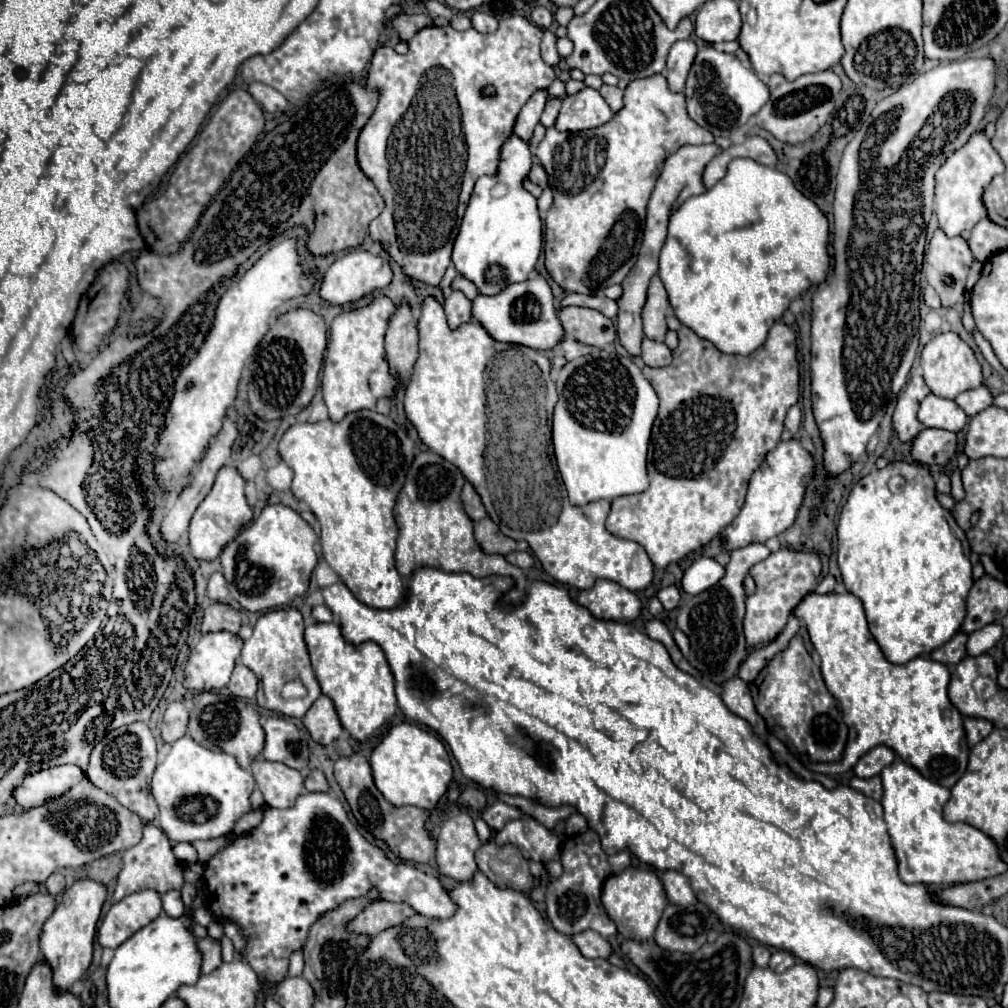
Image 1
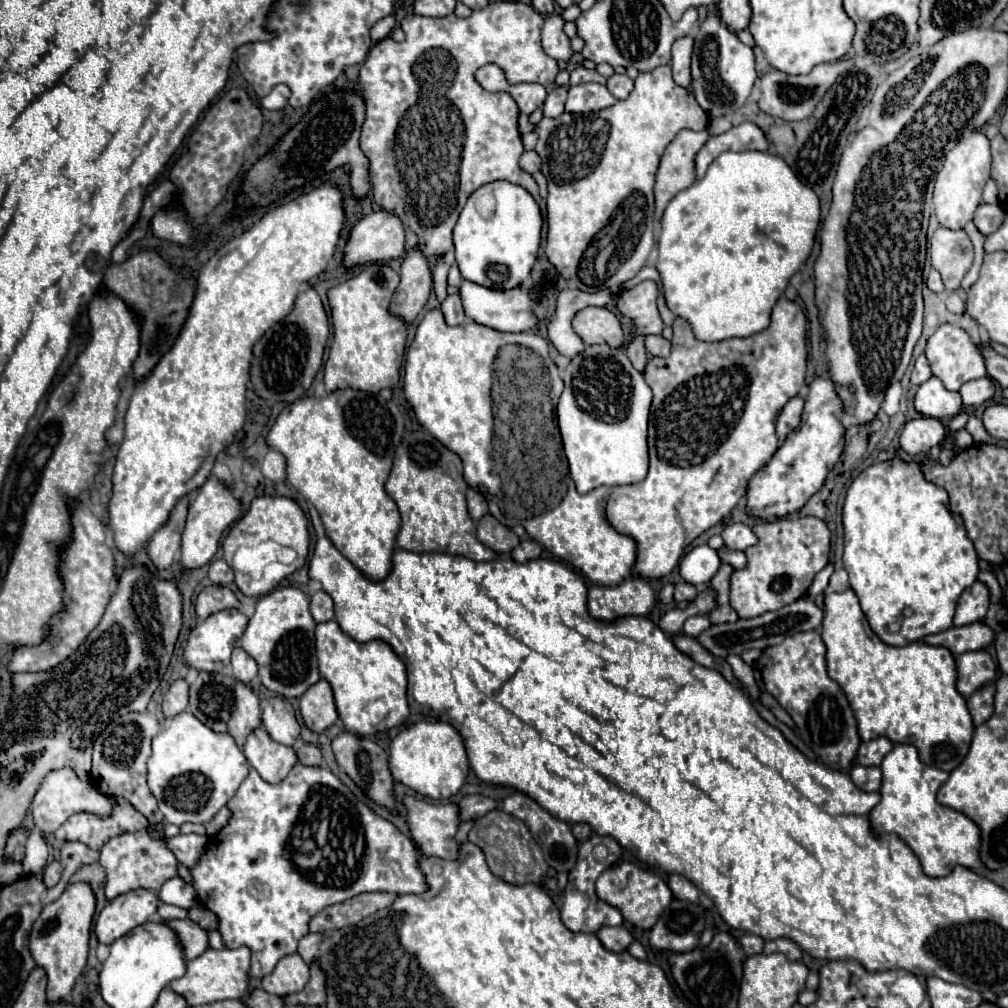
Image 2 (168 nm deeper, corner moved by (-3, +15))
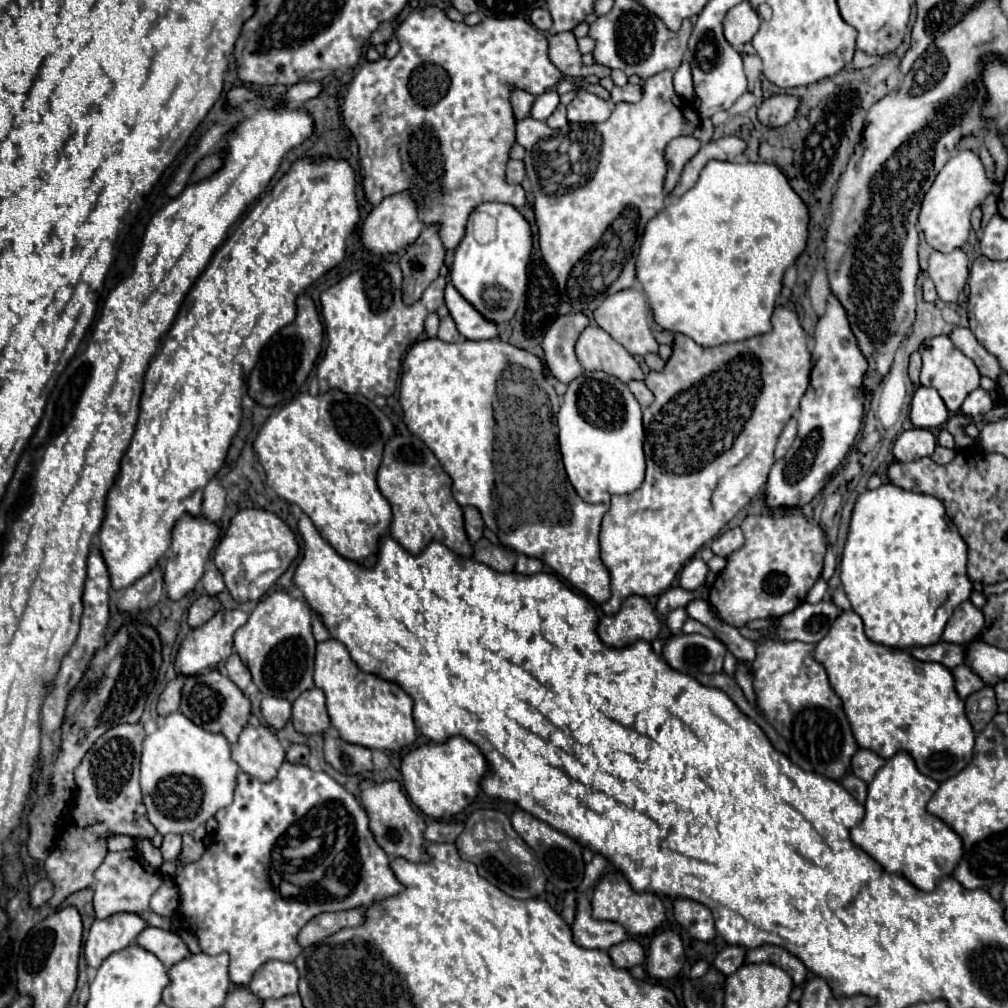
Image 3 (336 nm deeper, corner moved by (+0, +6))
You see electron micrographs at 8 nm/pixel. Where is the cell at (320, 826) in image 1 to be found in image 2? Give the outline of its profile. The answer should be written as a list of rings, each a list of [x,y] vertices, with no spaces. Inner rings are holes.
[[[297,763],[289,777],[277,785],[263,781],[259,773],[251,769],[233,801],[229,801],[229,809],[233,813],[229,823],[221,829],[221,835],[217,833],[209,839],[205,855],[191,869],[191,875],[199,901],[219,919],[219,931],[225,945],[229,949],[237,949],[241,945],[251,949],[251,977],[267,977],[273,973],[279,959],[293,955],[299,939],[309,933],[309,921],[329,905],[365,891],[403,895],[425,893],[429,889],[413,843],[399,833],[393,823],[375,815],[325,767],[305,767]],[[319,825],[327,829],[323,843],[331,841],[331,855],[327,857],[323,855],[323,849],[319,851],[313,843],[317,841]]]

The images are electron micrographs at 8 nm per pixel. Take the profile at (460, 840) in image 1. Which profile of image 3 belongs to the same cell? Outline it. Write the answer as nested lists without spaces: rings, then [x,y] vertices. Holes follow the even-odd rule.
[[[362,780],[358,784],[360,788],[360,802],[368,814],[368,826],[370,832],[376,840],[376,844],[388,854],[388,858],[392,856],[402,856],[410,862],[424,862],[430,856],[426,854],[426,840],[424,840],[424,820],[420,814],[416,814],[406,798],[406,794],[400,788],[400,782],[396,780],[386,780],[386,782],[372,782],[372,780]]]

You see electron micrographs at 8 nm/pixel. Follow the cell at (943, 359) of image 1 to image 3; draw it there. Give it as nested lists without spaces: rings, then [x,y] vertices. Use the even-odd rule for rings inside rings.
[[[936,336],[936,338],[928,338],[922,342],[920,346],[920,354],[922,354],[922,370],[920,370],[920,384],[922,386],[932,386],[938,390],[940,398],[944,400],[946,408],[950,412],[958,412],[964,398],[976,390],[980,386],[980,374],[978,368],[974,366],[974,362],[964,356],[952,342],[948,336]]]

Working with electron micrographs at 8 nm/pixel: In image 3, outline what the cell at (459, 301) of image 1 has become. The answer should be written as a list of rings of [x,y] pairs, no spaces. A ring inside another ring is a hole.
[[[446,316],[446,318],[440,320],[438,338],[440,338],[442,342],[460,342],[460,340],[462,340],[462,336],[458,334],[458,330],[456,330],[456,326],[454,326],[454,322],[452,322],[450,316]]]

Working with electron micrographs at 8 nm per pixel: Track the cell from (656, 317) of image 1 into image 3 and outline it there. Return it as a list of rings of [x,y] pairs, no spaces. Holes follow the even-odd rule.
[[[628,288],[628,290],[620,290],[618,294],[610,294],[610,298],[604,298],[604,302],[594,310],[594,320],[616,342],[620,342],[632,356],[646,356],[650,352],[652,354],[658,352],[658,342],[650,332],[646,314],[648,314],[648,302],[644,292],[638,288]]]

